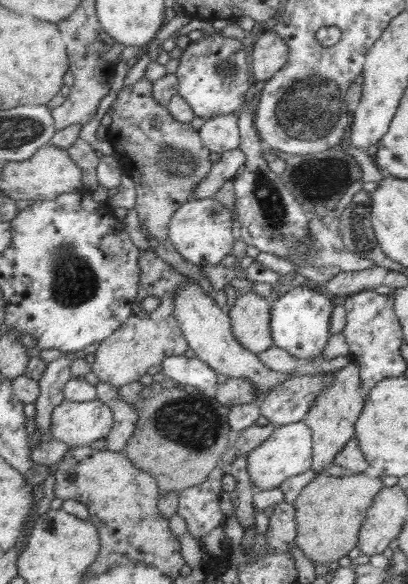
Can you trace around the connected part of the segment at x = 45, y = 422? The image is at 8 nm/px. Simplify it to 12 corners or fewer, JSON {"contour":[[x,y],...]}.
{"contour":[[75,356],[53,358],[38,382],[34,427],[52,438],[53,409],[65,400]]}

